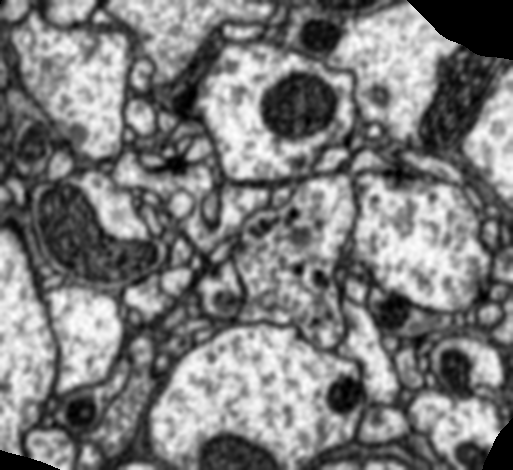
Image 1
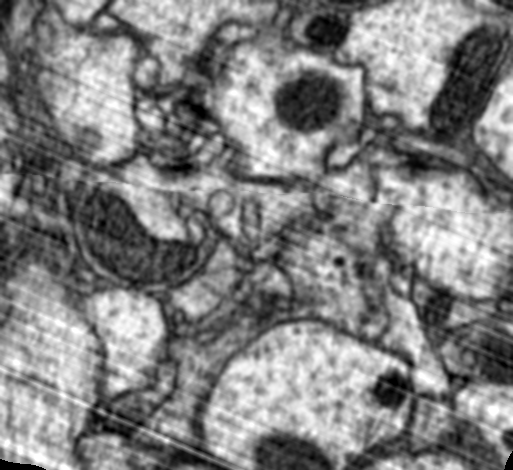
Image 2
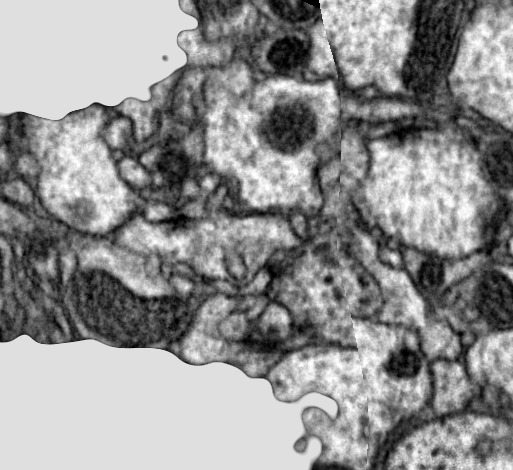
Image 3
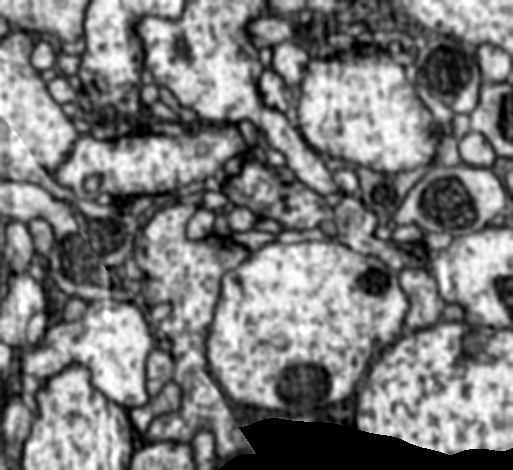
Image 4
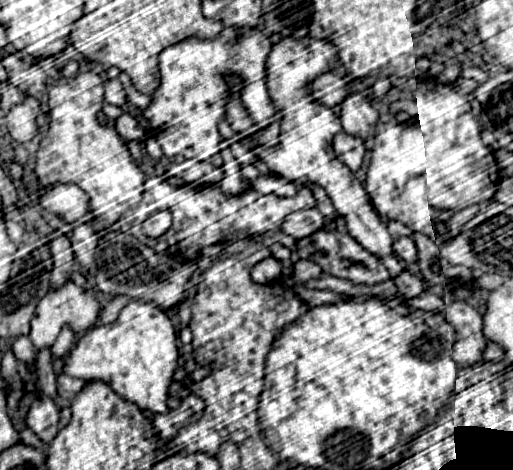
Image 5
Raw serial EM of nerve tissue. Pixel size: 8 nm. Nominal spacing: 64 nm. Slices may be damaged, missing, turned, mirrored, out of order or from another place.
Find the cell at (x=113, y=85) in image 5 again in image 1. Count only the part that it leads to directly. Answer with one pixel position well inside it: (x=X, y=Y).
(x=139, y=76)

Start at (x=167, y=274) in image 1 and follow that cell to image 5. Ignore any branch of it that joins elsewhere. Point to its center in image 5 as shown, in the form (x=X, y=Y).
(x=267, y=270)

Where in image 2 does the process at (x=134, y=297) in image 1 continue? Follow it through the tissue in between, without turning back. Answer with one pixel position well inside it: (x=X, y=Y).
(x=196, y=299)

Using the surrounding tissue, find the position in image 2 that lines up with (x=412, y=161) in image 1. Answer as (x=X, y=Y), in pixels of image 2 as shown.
(x=424, y=150)

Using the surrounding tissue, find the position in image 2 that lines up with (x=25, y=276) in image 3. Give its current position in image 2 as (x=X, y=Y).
(x=44, y=188)

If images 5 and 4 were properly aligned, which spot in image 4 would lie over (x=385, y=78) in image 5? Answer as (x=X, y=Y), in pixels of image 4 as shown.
(x=308, y=16)

